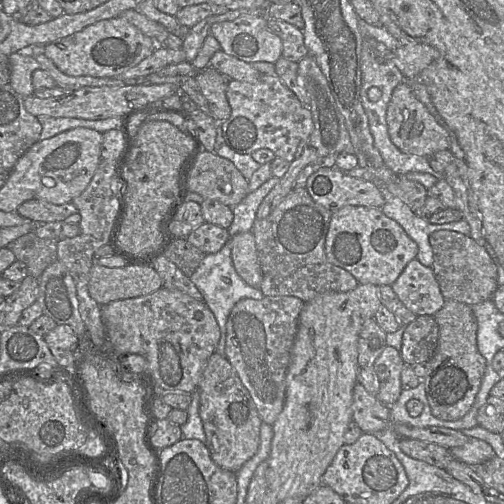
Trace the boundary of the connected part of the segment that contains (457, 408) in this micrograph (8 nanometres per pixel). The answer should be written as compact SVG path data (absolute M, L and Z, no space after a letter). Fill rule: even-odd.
M445 300L434 319L439 327L438 344L432 358L427 361L431 364L430 373L421 380L432 415L440 420L454 421L471 409L486 370L486 360L477 347L477 321L471 306Z

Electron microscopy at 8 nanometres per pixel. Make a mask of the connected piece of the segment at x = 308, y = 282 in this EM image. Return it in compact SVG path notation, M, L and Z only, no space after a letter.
M305 188L291 190L264 219L256 219L252 227L258 261L262 272L260 291L264 296L294 296L304 302L325 292L347 292L359 283L347 270L331 263L325 253L325 239L332 213L317 204Z

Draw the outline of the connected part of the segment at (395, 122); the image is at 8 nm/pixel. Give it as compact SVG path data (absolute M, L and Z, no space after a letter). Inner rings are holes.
M405 81L399 83L392 92L386 122L391 141L406 154L428 157L437 151L449 149L449 130L436 121Z

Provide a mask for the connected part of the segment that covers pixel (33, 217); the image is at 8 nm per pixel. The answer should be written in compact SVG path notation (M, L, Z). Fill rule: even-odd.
M31 199L23 202L17 212L33 223L47 223L64 221L78 210L72 202L56 205L43 200Z

